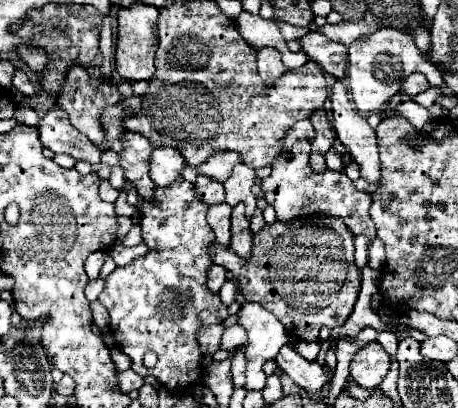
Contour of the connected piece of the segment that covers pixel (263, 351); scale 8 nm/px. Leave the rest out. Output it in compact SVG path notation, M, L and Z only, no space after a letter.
M244 304L244 326L250 328L246 330L246 342L242 344L248 362L244 388L260 392L266 384L262 364L270 358L276 358L280 348L288 344L288 332L280 320L260 304Z

